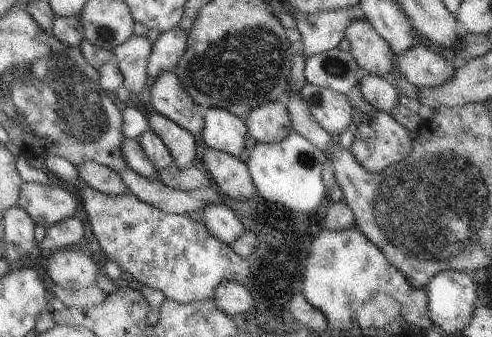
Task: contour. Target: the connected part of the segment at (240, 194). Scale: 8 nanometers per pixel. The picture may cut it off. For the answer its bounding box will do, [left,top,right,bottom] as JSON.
[203,148,256,201]

